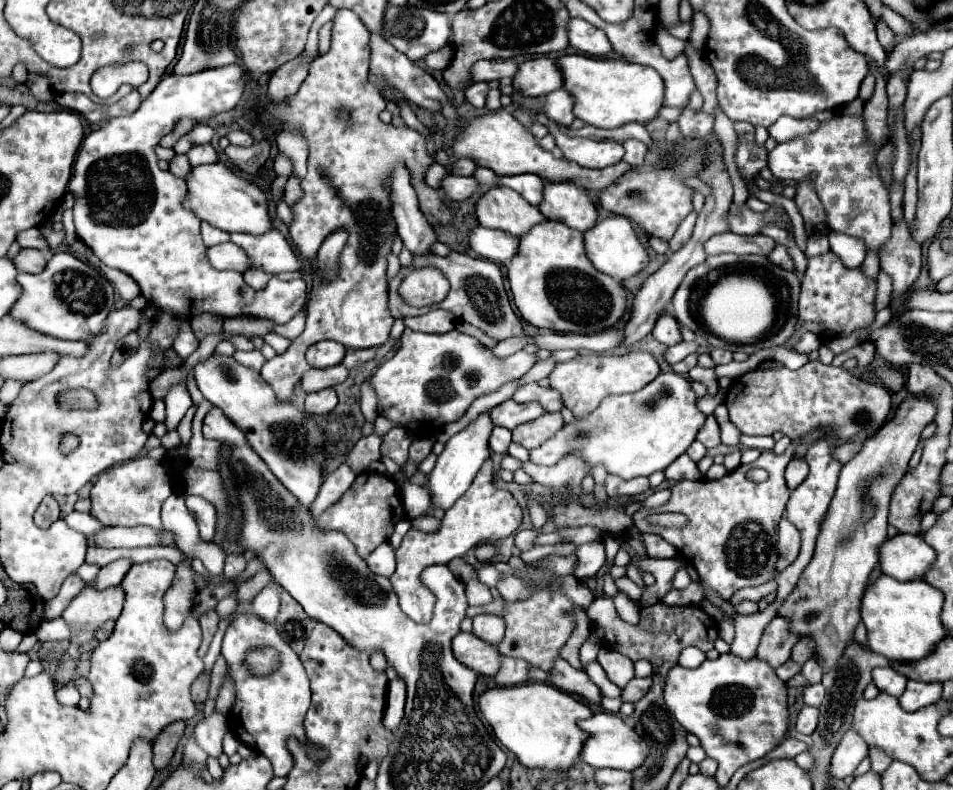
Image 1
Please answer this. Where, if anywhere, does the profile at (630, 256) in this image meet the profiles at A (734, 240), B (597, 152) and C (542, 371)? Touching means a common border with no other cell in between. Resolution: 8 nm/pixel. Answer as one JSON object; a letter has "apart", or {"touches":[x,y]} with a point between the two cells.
{"A":"apart","B":"apart","C":"apart"}

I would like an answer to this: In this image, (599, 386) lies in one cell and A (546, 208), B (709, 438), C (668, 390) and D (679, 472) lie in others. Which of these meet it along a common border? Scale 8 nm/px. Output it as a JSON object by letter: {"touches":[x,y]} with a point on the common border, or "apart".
{"A":"apart","B":"apart","C":{"touches":[618,394]},"D":"apart"}

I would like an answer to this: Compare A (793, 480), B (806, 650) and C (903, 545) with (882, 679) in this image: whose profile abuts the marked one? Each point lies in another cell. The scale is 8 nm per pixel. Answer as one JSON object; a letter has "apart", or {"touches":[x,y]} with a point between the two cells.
{"A":"apart","B":"apart","C":"apart"}

